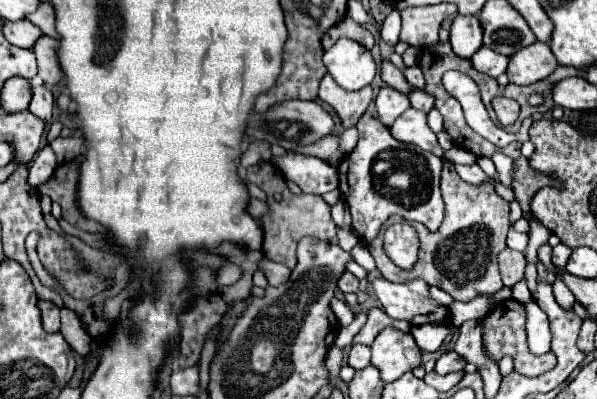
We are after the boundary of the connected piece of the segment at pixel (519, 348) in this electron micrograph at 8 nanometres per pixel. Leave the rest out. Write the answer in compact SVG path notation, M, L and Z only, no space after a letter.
M508 299L504 301L502 305L496 305L488 317L482 321L482 329L484 329L484 353L494 359L496 363L502 359L502 357L512 357L514 359L514 371L526 375L526 377L536 377L536 375L542 375L546 371L550 371L552 367L556 367L556 355L552 355L552 351L548 351L546 355L532 355L528 351L528 345L526 345L526 331L524 331L524 325L526 325L526 311L524 311L524 305L514 301L514 299Z

